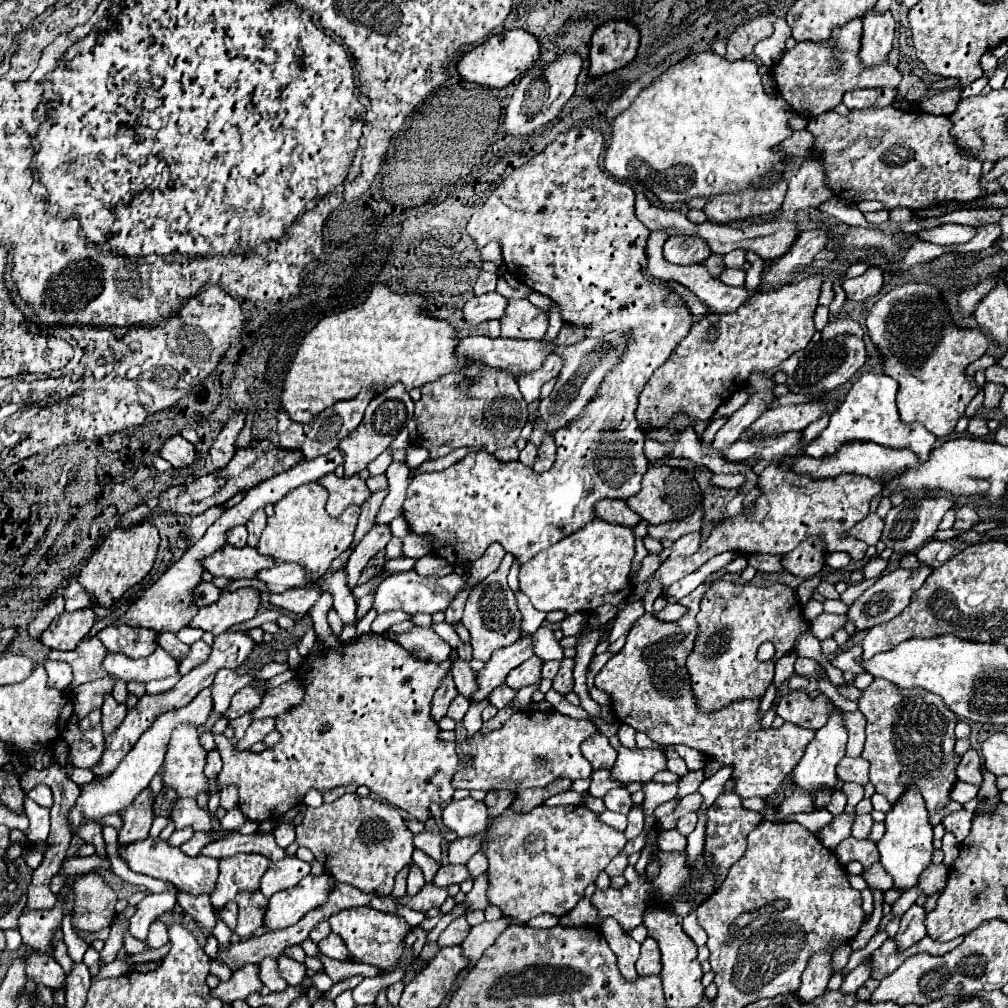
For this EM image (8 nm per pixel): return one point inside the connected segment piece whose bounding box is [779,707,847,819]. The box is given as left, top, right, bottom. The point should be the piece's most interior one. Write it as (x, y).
(817, 767)

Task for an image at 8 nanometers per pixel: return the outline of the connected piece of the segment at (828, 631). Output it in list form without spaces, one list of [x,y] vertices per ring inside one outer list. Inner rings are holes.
[[[821,613],[819,617],[815,617],[811,621],[811,633],[819,641],[825,641],[825,639],[831,639],[835,635],[835,631],[843,629],[843,625],[845,625],[845,615],[827,615],[827,613]]]

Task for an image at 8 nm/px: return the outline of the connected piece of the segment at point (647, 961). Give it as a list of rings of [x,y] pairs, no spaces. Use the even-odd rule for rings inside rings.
[[[647,937],[641,943],[641,955],[635,967],[639,975],[659,975],[661,973],[661,953],[659,953],[659,945],[655,939]]]

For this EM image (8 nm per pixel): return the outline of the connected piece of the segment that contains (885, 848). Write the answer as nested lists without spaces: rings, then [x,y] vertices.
[[[909,789],[905,797],[887,813],[885,819],[885,835],[877,841],[881,853],[881,865],[893,877],[893,889],[899,893],[907,893],[909,889],[917,887],[921,873],[931,865],[933,857],[933,827],[929,823],[929,811],[925,809],[923,797],[917,789]]]

